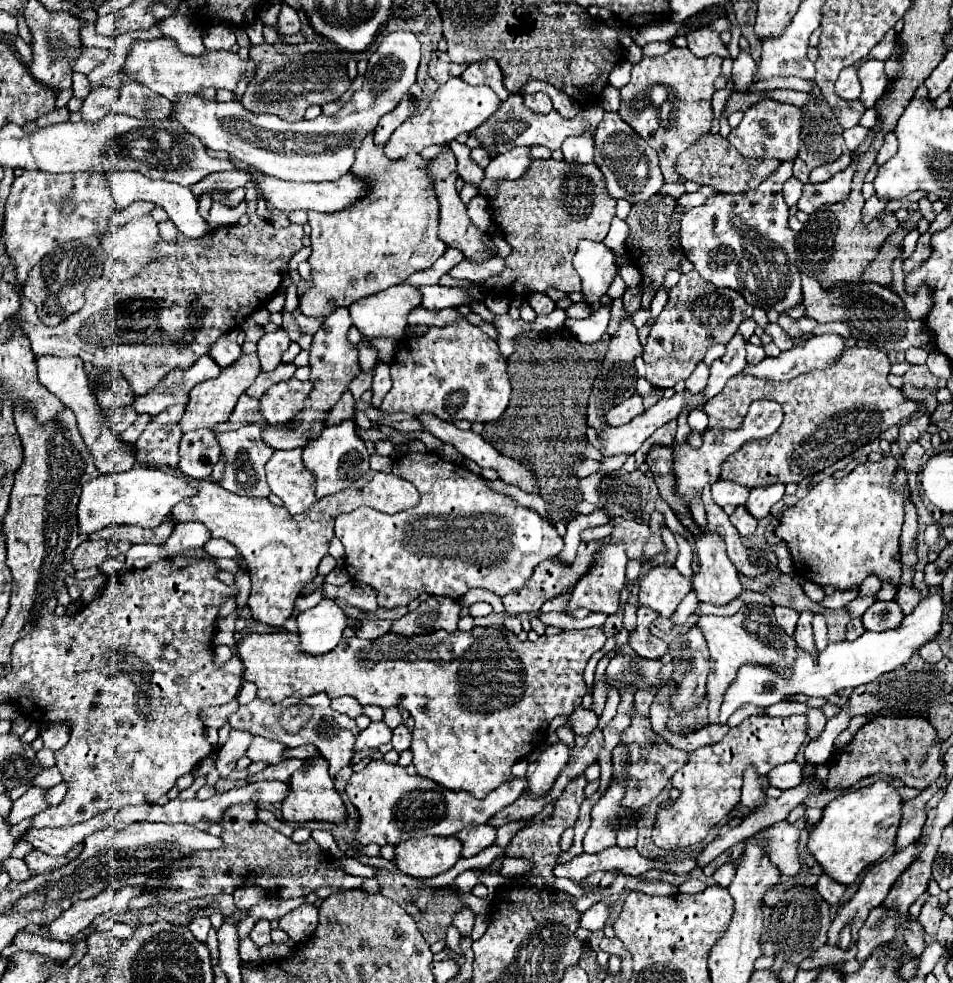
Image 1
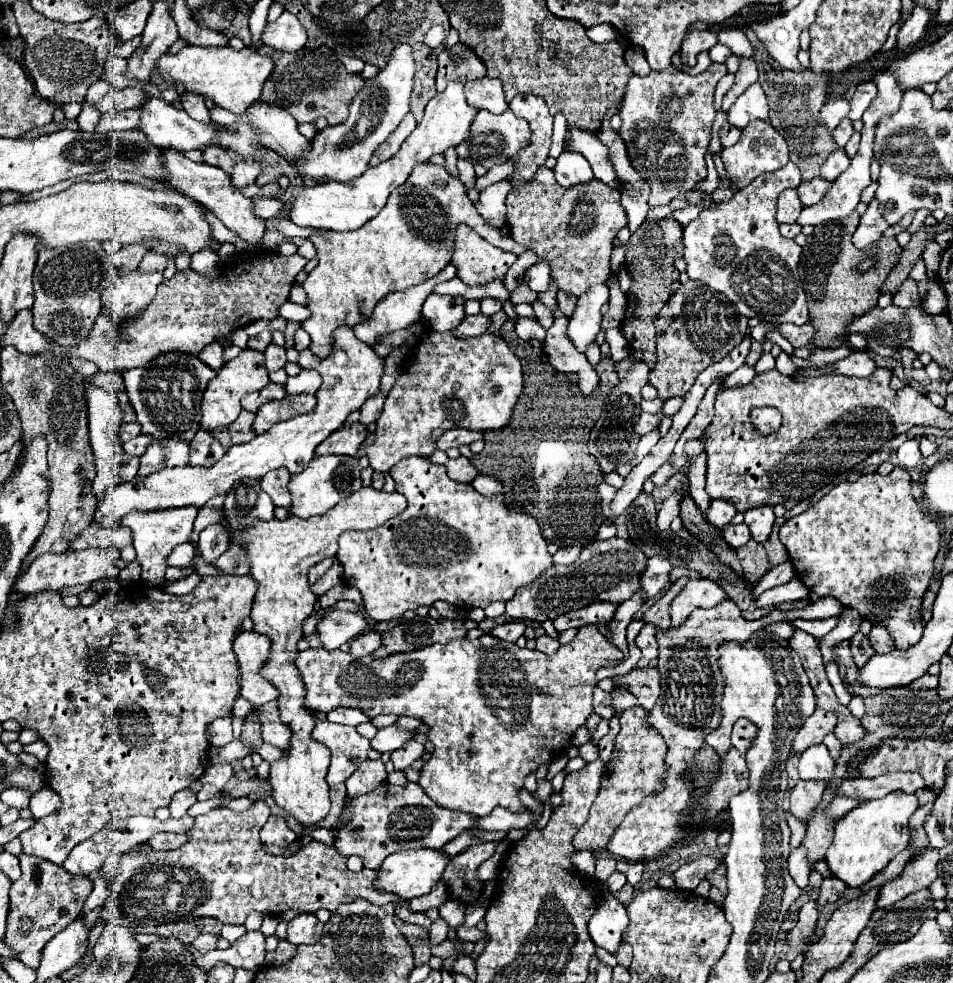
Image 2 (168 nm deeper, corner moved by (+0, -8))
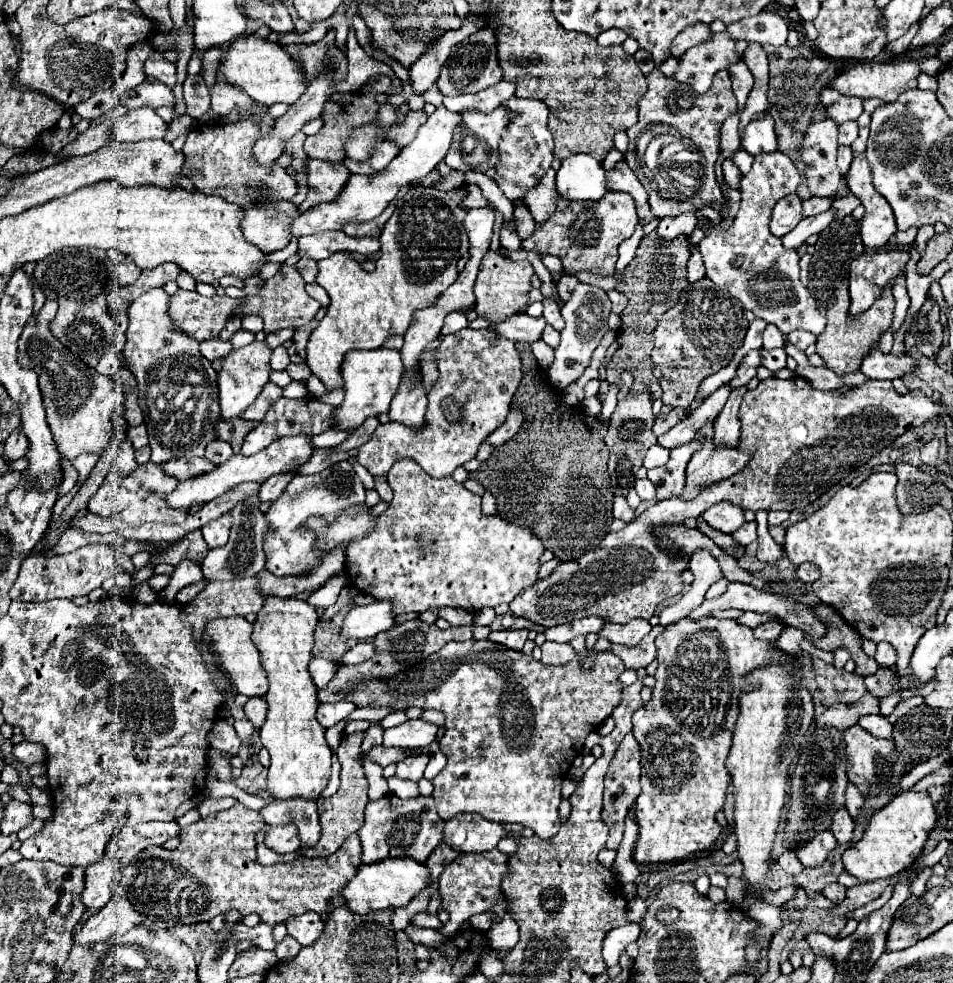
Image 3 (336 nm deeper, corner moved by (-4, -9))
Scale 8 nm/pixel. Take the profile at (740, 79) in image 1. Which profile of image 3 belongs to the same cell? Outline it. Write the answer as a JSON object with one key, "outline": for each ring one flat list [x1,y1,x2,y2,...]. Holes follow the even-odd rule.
{"outline":[[769,111,761,113,761,117,753,117,745,129,741,131,741,147,751,153,771,153,777,151,777,137,773,131,773,117]]}

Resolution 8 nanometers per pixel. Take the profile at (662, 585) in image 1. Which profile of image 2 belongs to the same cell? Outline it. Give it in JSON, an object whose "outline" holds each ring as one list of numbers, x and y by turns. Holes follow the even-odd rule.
{"outline":[[689,580,687,588,671,604,671,626,681,626,695,608,713,608,729,594,713,580]]}

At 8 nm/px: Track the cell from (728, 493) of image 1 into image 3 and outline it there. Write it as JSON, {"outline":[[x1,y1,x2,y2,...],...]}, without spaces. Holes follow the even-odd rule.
{"outline":[[723,501,723,503,717,503,717,505,709,507,703,513,703,519,711,527,715,527,717,531,723,531,723,533,733,533,745,523,743,511,739,507,735,507,735,505,731,505,729,501]]}

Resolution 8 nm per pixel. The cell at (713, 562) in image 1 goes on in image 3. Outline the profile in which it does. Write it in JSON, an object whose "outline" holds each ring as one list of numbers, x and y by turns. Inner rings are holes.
{"outline":[[703,617,703,621,687,621,687,619,681,619,673,625,667,625,665,631,655,639,655,645,657,645,657,661,659,661,659,667,657,667,657,673,655,673,655,687,653,687,653,697,651,701,639,709,635,715,633,715,633,733,637,735,637,741,641,743,641,763,643,763,643,769,641,769,641,795,637,797,635,801,635,823,639,825,639,839,635,843,635,851,633,851,633,859,637,863,671,863,671,861,681,861,681,859,689,859,693,853,699,853,699,851,705,851,709,849,719,833,721,833,721,825,715,821,715,813,719,809,723,809,723,801,725,801,725,793,727,793,727,785,729,785,729,771,725,769,725,759,727,759,727,753,729,753,729,743,731,743,731,735,733,735,733,725,737,721,737,703,739,703,739,693,741,689,745,687,743,683,743,677,753,671,755,667,761,667,761,665,767,665,771,661,779,661,781,655,771,655,769,649,771,649,771,643,765,643,765,641,759,641,753,637,753,629,749,629,747,625,741,625,737,623,735,619,717,619,717,617]]}

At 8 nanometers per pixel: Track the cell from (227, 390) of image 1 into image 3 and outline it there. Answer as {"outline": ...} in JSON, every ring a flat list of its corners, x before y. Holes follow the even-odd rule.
{"outline":[[253,341,247,347,241,349,233,349,225,359,223,359,223,369,219,371,217,377,217,385,219,385,219,405,221,405,221,419,235,419,241,417,245,413,245,409,257,399,257,395,261,393,263,385,269,381,269,357,271,357,271,349,265,343]]}

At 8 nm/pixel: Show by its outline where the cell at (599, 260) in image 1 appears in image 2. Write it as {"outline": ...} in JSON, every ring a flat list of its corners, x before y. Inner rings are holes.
{"outline":[[605,284,591,286,585,294,579,296,573,314,567,324,567,338,579,352,587,352,595,336,599,334,601,324,601,306,609,300,609,288]]}

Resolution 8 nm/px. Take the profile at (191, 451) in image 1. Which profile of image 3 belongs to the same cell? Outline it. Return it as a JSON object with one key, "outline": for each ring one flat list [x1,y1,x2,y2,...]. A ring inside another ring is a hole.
{"outline":[[221,439,213,441,213,443,205,449,205,459,209,459,213,465,225,463,231,455,233,455,233,451,231,451,229,443,225,443,225,441,221,441]]}

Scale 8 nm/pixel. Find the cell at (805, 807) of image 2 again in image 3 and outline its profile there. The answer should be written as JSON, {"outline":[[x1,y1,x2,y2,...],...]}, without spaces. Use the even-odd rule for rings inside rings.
{"outline":[[821,829,817,833,813,833,813,837,809,841,803,841,797,847,797,859,805,865,805,867,815,867,817,863,823,863,829,855,829,851,837,845,837,839,833,837,831,829]]}

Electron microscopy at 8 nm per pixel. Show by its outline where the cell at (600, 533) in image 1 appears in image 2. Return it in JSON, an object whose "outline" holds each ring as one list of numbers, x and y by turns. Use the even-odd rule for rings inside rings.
{"outline":[[573,546,573,548,559,548,555,554,553,554,553,566,557,566,557,564,573,564,575,560,577,560,577,556,579,556,579,552,581,552,581,548,577,546]]}

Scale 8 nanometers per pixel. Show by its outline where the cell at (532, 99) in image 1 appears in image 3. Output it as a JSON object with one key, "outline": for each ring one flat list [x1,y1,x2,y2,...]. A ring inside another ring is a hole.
{"outline":[[513,97,513,99,509,99,509,103,503,103,503,107,513,111,515,119,513,119,513,123,509,123,509,127,505,129,505,135,501,137,501,143,499,143,499,161,495,165,495,169,497,169,495,183,505,193,505,197,515,203,515,201,523,199,525,191,535,187,539,183,539,179,551,167,551,161,554,160,553,135,547,127,549,111,547,111,545,103,541,103,539,99]]}

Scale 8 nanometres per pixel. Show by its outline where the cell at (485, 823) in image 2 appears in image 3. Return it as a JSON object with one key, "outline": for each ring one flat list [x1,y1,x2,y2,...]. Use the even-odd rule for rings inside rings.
{"outline":[[465,813,447,821,443,841,463,853,481,853,495,849,501,837,507,837,505,823,495,823,481,815]]}

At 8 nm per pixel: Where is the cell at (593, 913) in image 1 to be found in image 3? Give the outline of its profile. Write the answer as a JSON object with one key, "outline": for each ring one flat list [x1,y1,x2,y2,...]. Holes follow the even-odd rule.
{"outline":[[627,923,623,927,611,929,603,939,603,959,607,967,613,967,619,963,621,953,627,949,629,943,633,943,639,937,639,925]]}

